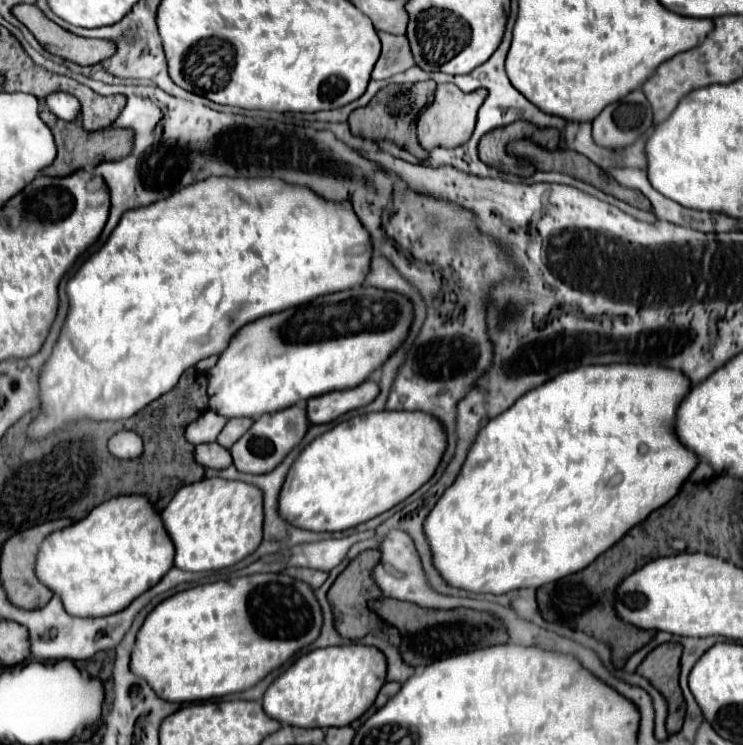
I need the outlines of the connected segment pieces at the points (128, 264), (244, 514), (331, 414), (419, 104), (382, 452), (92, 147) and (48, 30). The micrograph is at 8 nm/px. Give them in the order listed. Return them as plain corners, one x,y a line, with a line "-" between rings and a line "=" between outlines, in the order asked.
207,177
207,181
197,181
195,185
187,185
187,189
181,189
179,193
173,193
167,199
155,201
145,207
135,207
127,213
123,213
119,225
113,229
107,243
97,251
93,257
89,257
79,271
71,277
67,283
69,303
71,311
67,317
67,323
61,331
61,337
45,363
41,375
39,375
39,387
41,387
41,413
29,427
29,439
37,441
53,431
61,429
69,419
87,417
95,421
115,421
115,419
127,419
141,411
147,403
159,399
163,393
171,391
183,371
199,363
201,359
209,355
219,355
227,341
247,323
283,311
291,309
295,305
303,305
307,301
313,301
315,297
337,293
355,285
363,285
365,277
369,275
371,265
371,239
367,237
367,231
363,225
359,225
359,217
351,213
351,205
335,203
335,201
323,201
317,193
311,193
311,189
303,189
303,185
285,185
285,181
275,181
275,177
=
221,477
201,479
199,483
183,485
165,507
161,517
177,549
175,567
183,571
217,571
239,563
259,547
263,539
263,493
243,481
227,481
=
367,379
365,383
353,389
331,391
331,393
309,399
307,415
311,423
331,423
351,409
369,405
377,395
379,395
379,385
373,379
=
421,81
421,83
413,83
413,85
399,85
399,83
391,83
387,87
383,87
371,101
369,105
355,109
349,115
349,125
351,125
351,133
369,141
391,141
403,149
407,149
411,155
415,155
417,159
425,161
427,159
427,151
419,145
417,141
417,133
415,133
415,125
417,125
417,117
419,113
431,105
435,95
435,81
=
379,411
351,417
301,451
279,495
279,513
291,525
309,531
351,529
389,511
425,485
435,475
445,447
447,433
429,413
=
41,109
39,111
39,117
53,131
53,137
55,137
55,143
57,143
57,157
55,157
55,161
49,167
45,167
41,171
43,175
49,175
49,177
65,177
65,175
71,175
73,171
77,171
79,167
81,169
93,169
103,159
105,161
119,161
119,159
127,157
131,153
131,149
133,149
133,133
131,133
131,129
107,127
107,129
99,129
99,131
85,131
81,127
81,141
79,141
79,135
77,135
77,131
71,129
71,123
69,121
63,121
63,119
55,117
47,109
=
17,5
13,7
15,17
29,27
29,31
37,37
37,41
67,61
77,65
97,65
107,57
115,55
115,43
103,39
85,39
73,35
45,17
45,13
35,5

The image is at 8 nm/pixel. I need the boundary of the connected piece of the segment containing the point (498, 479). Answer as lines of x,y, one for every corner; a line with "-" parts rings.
615,363
615,365
581,365
573,371
565,371
559,377
539,385
539,389
531,389
515,405
507,411
503,411
499,417
491,419
477,435
473,447
467,453
467,459
461,467
459,477
455,483
443,493
443,497
437,501
429,517
425,519
425,535
431,543
433,561
441,575
449,581
449,585
467,589
473,593
509,593
513,589
523,587
541,587
545,583
557,581
565,575
577,573
585,569
591,561
595,561
601,553
605,553
609,547
613,547
631,527
639,525
649,517
651,511
663,507
675,493
679,493
683,481
693,473
693,469
699,465
699,457
687,449
675,435
675,419
679,403
685,399
685,395
691,389
691,381
683,377
683,373
667,367
657,365
631,365
631,363

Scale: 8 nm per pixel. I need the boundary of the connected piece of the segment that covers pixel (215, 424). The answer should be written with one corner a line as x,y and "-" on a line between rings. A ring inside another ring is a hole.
209,409
199,419
195,419
191,425
187,425
185,437
193,445
215,441
217,435
221,433
221,429
225,427
225,423
227,423
227,417
221,417
219,413
215,413
215,411

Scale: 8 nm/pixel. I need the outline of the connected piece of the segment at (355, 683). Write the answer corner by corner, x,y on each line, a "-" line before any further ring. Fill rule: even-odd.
341,645
315,649
299,657
283,675
279,675
267,689
263,697
263,709
269,717
285,725
295,727
343,727
359,719
377,699
379,689
385,685
387,659
377,647
367,645

